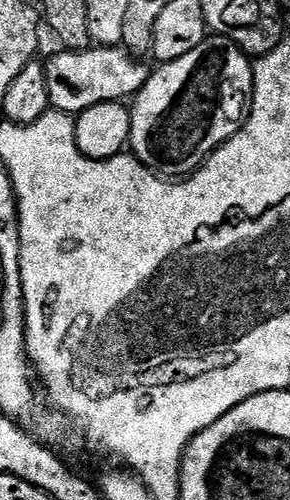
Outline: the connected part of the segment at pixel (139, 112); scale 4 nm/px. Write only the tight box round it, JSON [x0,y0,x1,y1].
[131,37,256,177]

